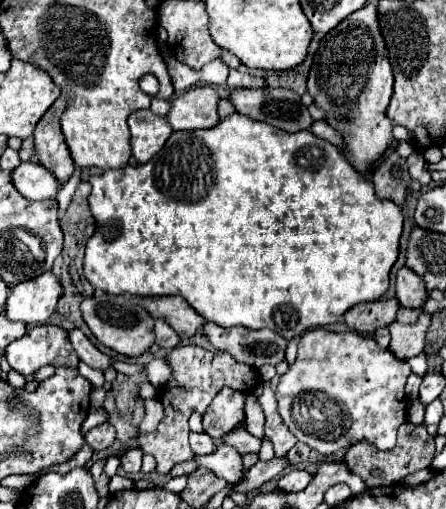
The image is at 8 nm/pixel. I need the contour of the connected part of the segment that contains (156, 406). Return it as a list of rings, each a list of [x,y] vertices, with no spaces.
[[[145,399],[145,416],[139,425],[139,430],[150,433],[156,430],[164,415],[162,403],[157,399]]]

